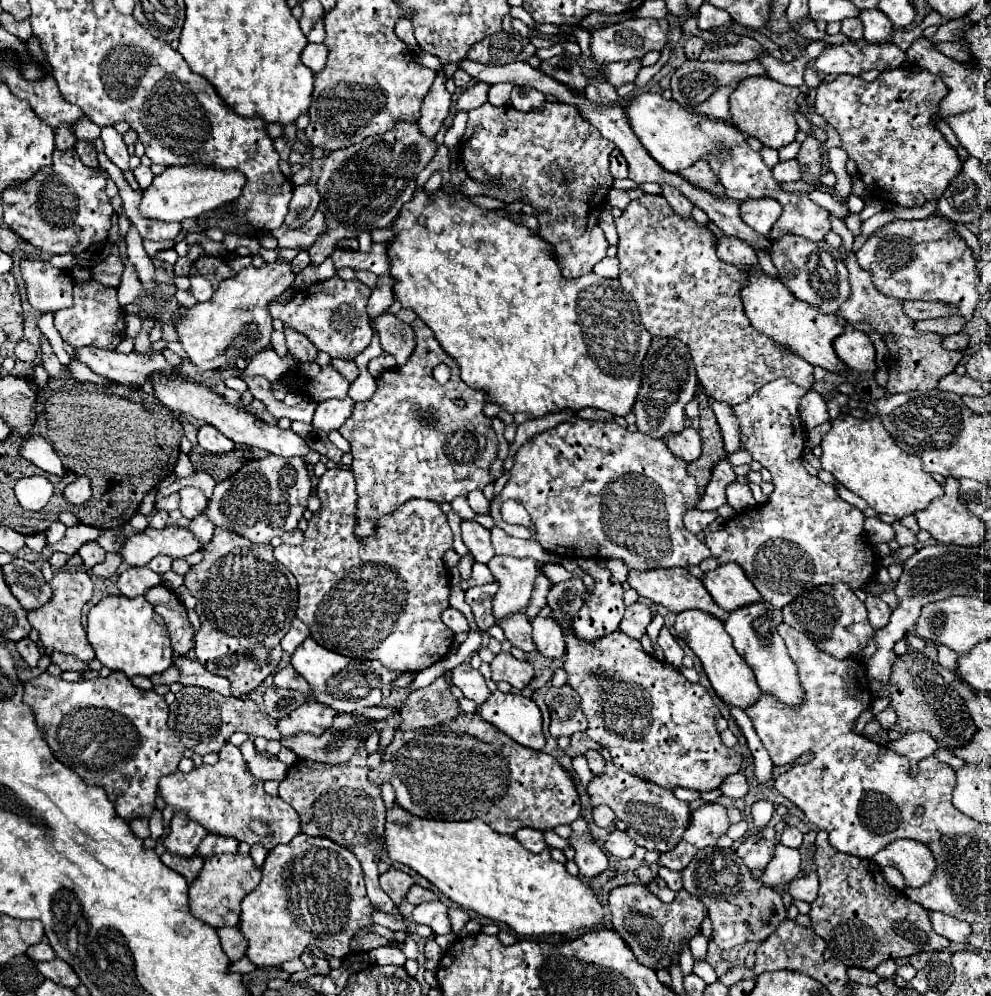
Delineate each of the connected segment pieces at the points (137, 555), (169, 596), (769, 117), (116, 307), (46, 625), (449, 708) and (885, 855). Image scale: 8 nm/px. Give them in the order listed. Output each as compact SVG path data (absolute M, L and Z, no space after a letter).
M176 525L164 529L148 527L140 535L128 537L124 531L120 531L120 535L126 537L120 557L132 567L148 565L150 559L158 555L170 555L173 559L184 558L202 549L202 543L188 527L176 527Z
M164 585L148 589L146 599L152 603L154 611L164 619L168 635L172 641L172 651L176 655L186 655L194 647L194 629L188 623L188 615L174 591Z
M750 77L748 81L740 83L730 97L730 121L748 137L758 139L762 145L780 149L792 143L798 131L794 121L794 113L798 111L798 95L798 87L786 87L770 77Z
M94 279L74 285L74 305L70 309L56 311L54 325L62 335L62 339L74 349L86 347L86 345L98 347L98 349L116 349L116 345L126 337L124 309L116 299L116 289L104 287Z
M58 571L54 575L54 579L50 581L50 587L54 591L54 597L50 599L48 605L44 605L44 609L36 609L36 611L28 611L28 621L30 625L40 633L40 641L44 647L52 647L54 651L62 651L62 653L72 653L76 657L80 657L82 661L92 661L94 659L94 649L86 639L86 631L80 625L80 615L82 615L82 607L86 605L86 601L92 597L92 581L84 571Z
M440 675L428 687L416 689L406 697L400 709L400 729L414 731L420 727L434 727L452 717L458 717L460 713L462 709L458 707L456 697L450 693L450 683L446 683L446 677Z
M912 839L892 841L892 845L886 845L880 853L876 853L874 861L878 865L896 867L904 875L908 887L922 887L928 879L932 879L936 869L930 849Z

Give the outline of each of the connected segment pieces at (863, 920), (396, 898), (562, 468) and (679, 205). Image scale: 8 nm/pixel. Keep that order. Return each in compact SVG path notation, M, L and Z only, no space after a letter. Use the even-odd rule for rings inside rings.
M818 831L812 859L816 863L816 875L820 879L818 897L812 901L812 909L808 913L812 919L812 929L826 941L826 949L832 951L834 959L838 959L846 967L876 969L880 963L888 959L902 959L922 951L944 951L950 947L948 939L934 933L928 919L928 911L916 905L914 901L908 901L908 897L902 891L890 887L884 881L882 869L872 859L860 859L832 849L832 845L828 843L828 835L824 831Z
M390 869L388 873L380 875L380 885L384 889L384 893L392 899L394 905L400 905L402 899L406 897L406 893L410 891L410 887L414 885L414 879L398 869Z
M570 417L560 425L534 435L514 455L510 479L500 495L490 505L490 517L510 537L540 543L548 553L562 557L592 557L592 559L620 559L628 569L650 571L670 567L700 565L710 557L708 547L690 533L682 517L700 501L696 479L688 475L688 465L672 457L664 441L644 437L644 433L630 433L616 421L586 421ZM506 499L520 501L530 513L534 531L520 525L508 525L500 515L500 505Z
M662 185L662 195L668 199L668 203L676 209L676 213L680 213L682 217L690 217L690 213L692 213L692 203L690 203L690 199L682 193L682 191L678 191L676 187L672 187L672 185Z

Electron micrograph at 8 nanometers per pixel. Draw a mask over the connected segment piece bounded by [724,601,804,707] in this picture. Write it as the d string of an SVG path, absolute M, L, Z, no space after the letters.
M760 601L760 603L752 603L748 607L740 607L732 611L724 627L734 641L734 649L738 651L738 655L754 671L760 691L776 697L784 705L796 707L804 701L804 687L800 685L796 665L790 659L782 637L776 633L778 623L782 623L782 611L768 605L766 601Z

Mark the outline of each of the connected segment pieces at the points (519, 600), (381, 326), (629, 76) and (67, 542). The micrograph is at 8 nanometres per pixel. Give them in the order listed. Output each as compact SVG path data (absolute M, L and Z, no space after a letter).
M494 555L486 565L500 585L494 595L496 619L500 621L500 617L506 617L508 613L524 613L524 605L528 605L538 575L536 561L532 557L518 559L510 555Z
M390 311L382 313L380 317L370 321L374 331L380 337L380 345L386 353L390 353L398 365L404 365L408 361L408 353L412 353L414 345L414 333L408 323L398 321Z
M620 61L620 63L606 63L600 67L606 75L606 81L614 87L632 83L636 73L640 71L640 61Z
M76 525L76 527L68 527L66 535L62 537L62 541L58 541L52 549L54 551L62 551L68 555L74 555L84 541L94 541L100 535L100 529L94 527L86 527L86 525Z

